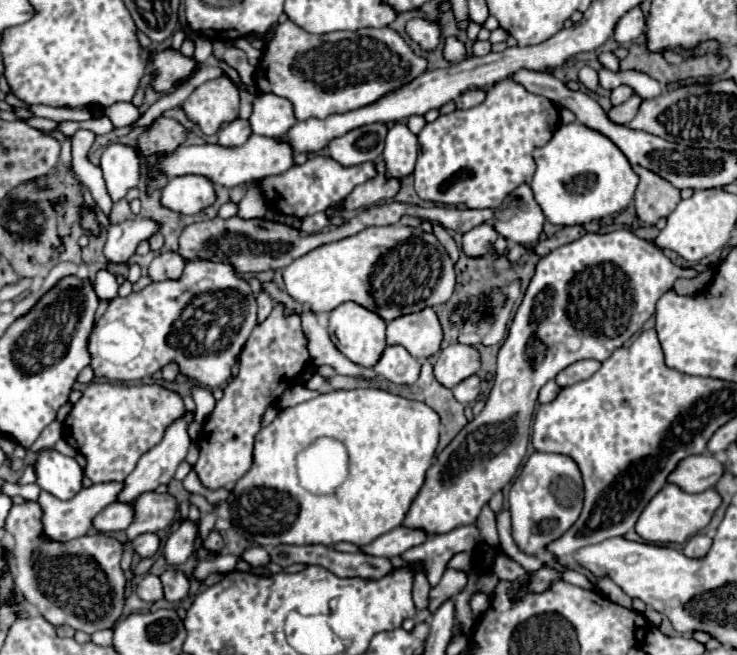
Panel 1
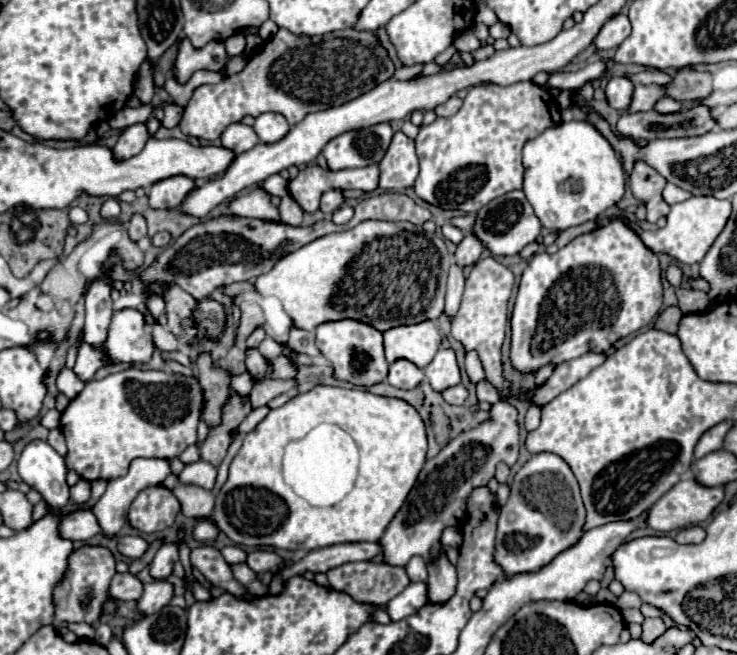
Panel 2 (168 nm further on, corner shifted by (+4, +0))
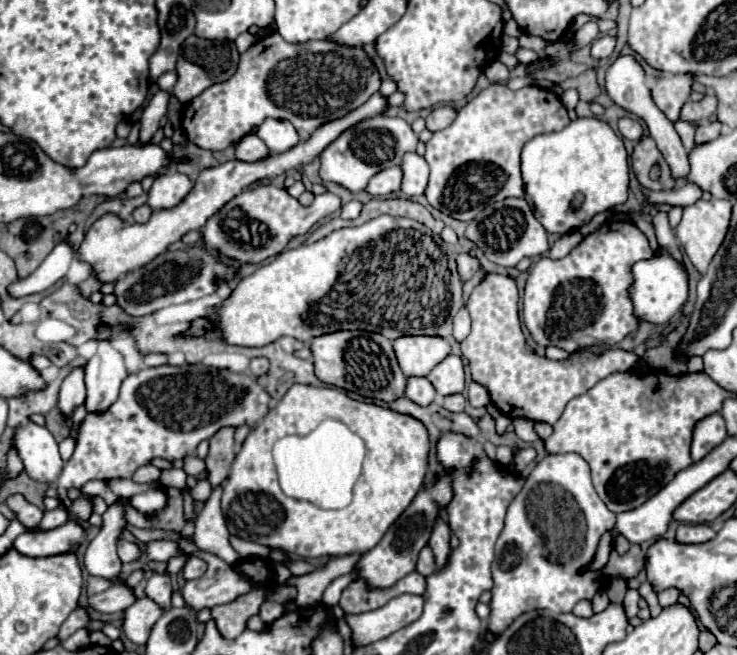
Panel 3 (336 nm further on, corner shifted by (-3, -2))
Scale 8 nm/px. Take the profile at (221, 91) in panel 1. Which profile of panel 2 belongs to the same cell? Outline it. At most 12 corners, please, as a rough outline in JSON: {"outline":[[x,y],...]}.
{"outline":[[278,30],[196,88],[202,140],[262,112],[294,126],[392,78],[374,32]]}

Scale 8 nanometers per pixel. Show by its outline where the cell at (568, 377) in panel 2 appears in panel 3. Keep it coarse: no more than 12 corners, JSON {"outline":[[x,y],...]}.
{"outline":[[491,272],[467,300],[473,380],[505,416],[555,424],[627,350],[537,356],[519,290]]}

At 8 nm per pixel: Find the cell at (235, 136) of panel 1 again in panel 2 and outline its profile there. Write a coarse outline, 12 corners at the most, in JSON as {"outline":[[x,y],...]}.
{"outline":[[242,122],[222,132],[222,146],[234,154],[260,142],[256,132]]}

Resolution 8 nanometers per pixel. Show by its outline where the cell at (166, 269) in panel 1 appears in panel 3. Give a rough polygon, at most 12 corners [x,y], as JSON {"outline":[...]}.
{"outline":[[235,428],[217,430],[205,458],[211,486],[229,476]]}

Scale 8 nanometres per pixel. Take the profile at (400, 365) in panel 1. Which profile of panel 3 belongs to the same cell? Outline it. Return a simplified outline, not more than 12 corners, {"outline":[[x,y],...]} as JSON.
{"outline":[[407,378],[405,396],[419,406],[435,400],[427,378]]}

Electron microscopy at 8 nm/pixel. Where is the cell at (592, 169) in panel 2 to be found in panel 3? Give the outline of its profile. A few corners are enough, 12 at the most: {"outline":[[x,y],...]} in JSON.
{"outline":[[599,118],[521,152],[525,200],[567,234],[621,206],[629,156]]}

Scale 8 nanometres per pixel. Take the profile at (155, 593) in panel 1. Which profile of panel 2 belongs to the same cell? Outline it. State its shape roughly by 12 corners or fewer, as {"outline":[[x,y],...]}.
{"outline":[[126,572],[110,584],[114,600],[138,600],[142,582]]}

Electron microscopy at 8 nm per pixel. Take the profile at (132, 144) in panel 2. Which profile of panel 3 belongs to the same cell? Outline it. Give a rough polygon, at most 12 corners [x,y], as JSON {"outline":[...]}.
{"outline":[[157,92],[141,116],[139,144],[149,144],[167,112],[169,92]]}

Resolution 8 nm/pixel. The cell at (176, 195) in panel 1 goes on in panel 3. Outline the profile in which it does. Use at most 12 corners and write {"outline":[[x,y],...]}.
{"outline":[[171,170],[155,178],[147,204],[153,210],[177,206],[193,188]]}

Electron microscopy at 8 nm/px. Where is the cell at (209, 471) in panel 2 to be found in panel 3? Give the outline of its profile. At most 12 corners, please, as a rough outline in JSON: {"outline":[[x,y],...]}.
{"outline":[[187,456],[185,472],[199,476],[205,472],[205,462],[197,456]]}

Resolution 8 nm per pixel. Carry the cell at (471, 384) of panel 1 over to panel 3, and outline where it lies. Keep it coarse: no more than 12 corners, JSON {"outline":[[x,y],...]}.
{"outline":[[451,394],[441,400],[449,412],[461,412],[465,408],[463,394]]}

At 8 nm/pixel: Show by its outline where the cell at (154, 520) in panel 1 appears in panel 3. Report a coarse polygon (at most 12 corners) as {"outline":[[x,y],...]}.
{"outline":[[163,490],[135,494],[131,506],[145,516],[155,516],[167,506]]}

